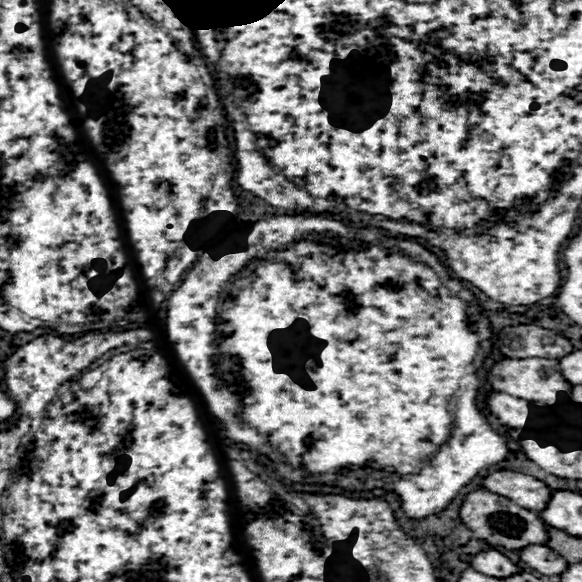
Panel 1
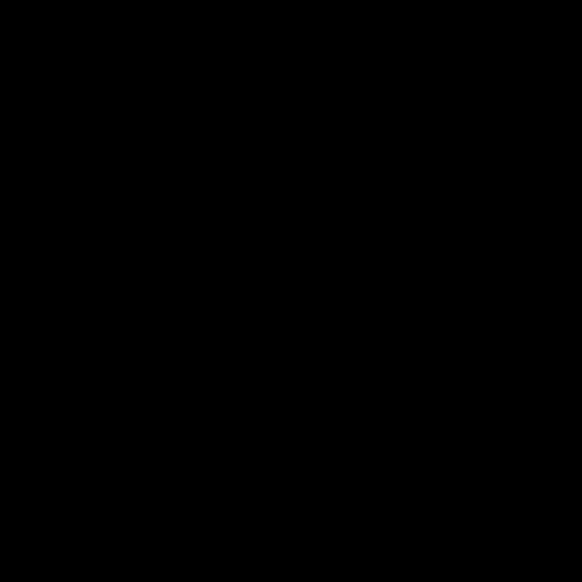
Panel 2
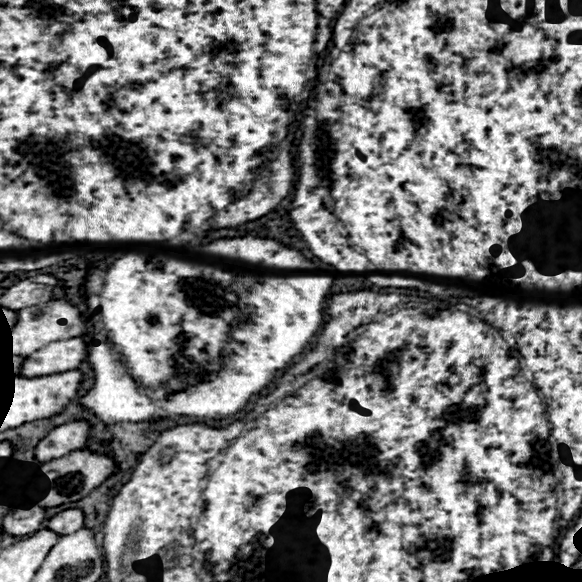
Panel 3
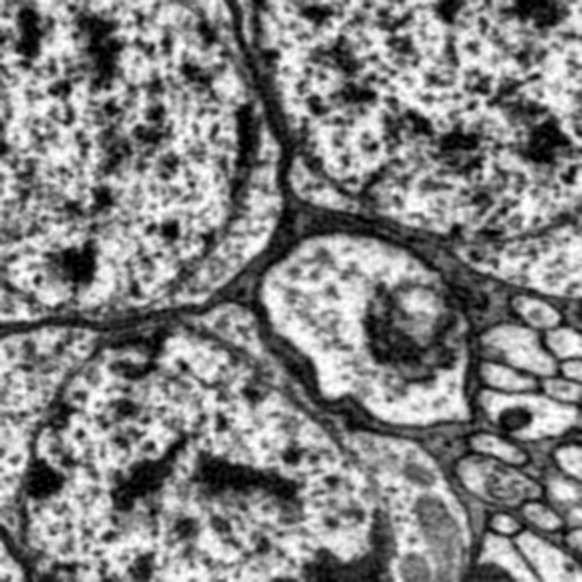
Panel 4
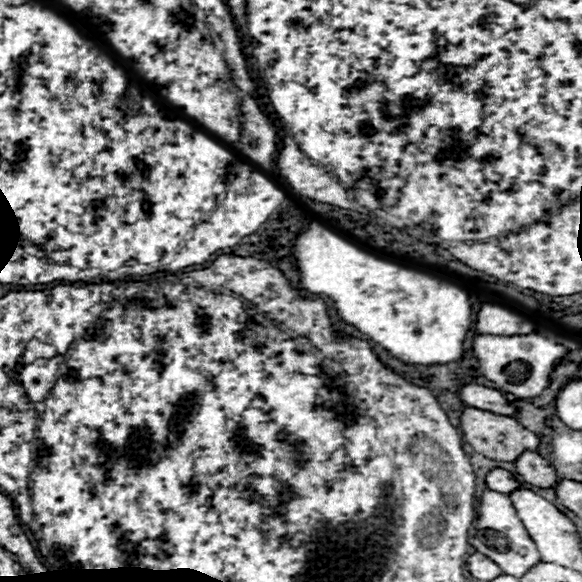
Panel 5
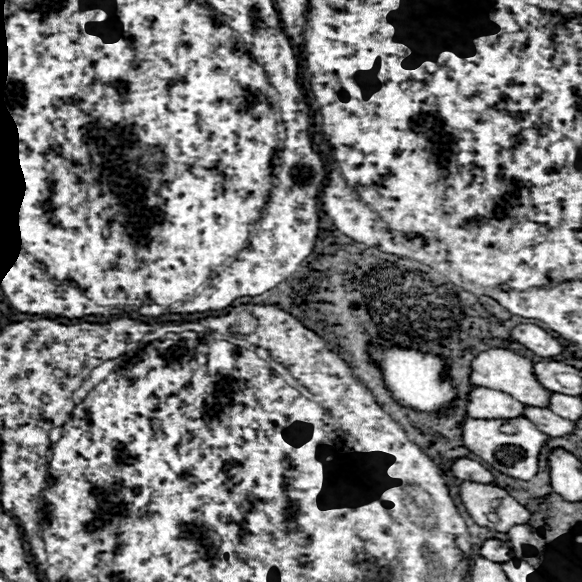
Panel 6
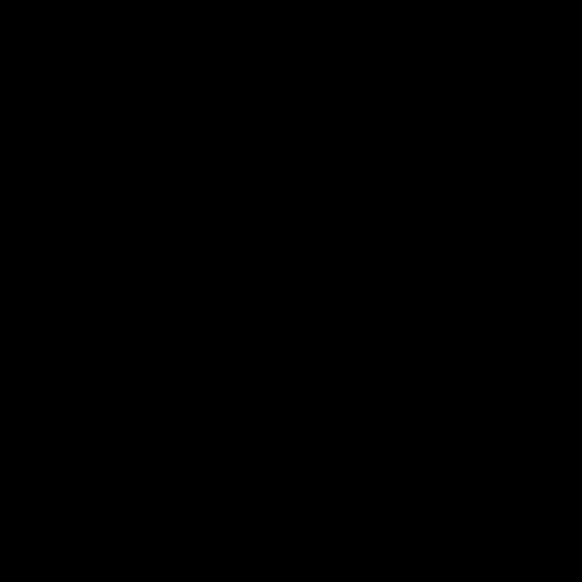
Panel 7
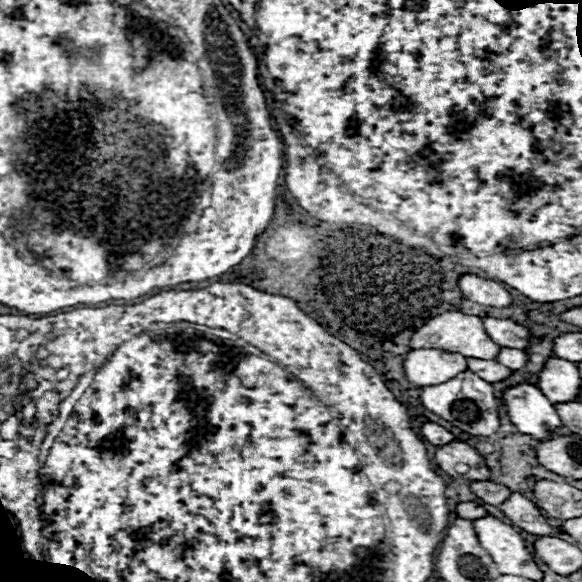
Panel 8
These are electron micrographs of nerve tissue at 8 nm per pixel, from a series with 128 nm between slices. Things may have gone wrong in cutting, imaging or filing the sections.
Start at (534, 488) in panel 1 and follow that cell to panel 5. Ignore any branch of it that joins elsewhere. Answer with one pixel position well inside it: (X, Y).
(472, 395)

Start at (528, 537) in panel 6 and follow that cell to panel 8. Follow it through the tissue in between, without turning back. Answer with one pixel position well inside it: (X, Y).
(491, 493)

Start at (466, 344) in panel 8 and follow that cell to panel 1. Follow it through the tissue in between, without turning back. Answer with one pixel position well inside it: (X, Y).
(534, 380)

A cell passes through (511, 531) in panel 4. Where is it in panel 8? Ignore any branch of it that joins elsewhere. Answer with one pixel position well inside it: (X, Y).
(470, 511)

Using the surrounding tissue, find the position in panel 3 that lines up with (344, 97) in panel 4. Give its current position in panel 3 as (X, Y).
(228, 108)

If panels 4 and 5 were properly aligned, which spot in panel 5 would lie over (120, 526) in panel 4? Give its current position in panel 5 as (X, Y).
(127, 492)

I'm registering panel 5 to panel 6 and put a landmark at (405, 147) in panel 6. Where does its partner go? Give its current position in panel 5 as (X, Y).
(353, 109)

